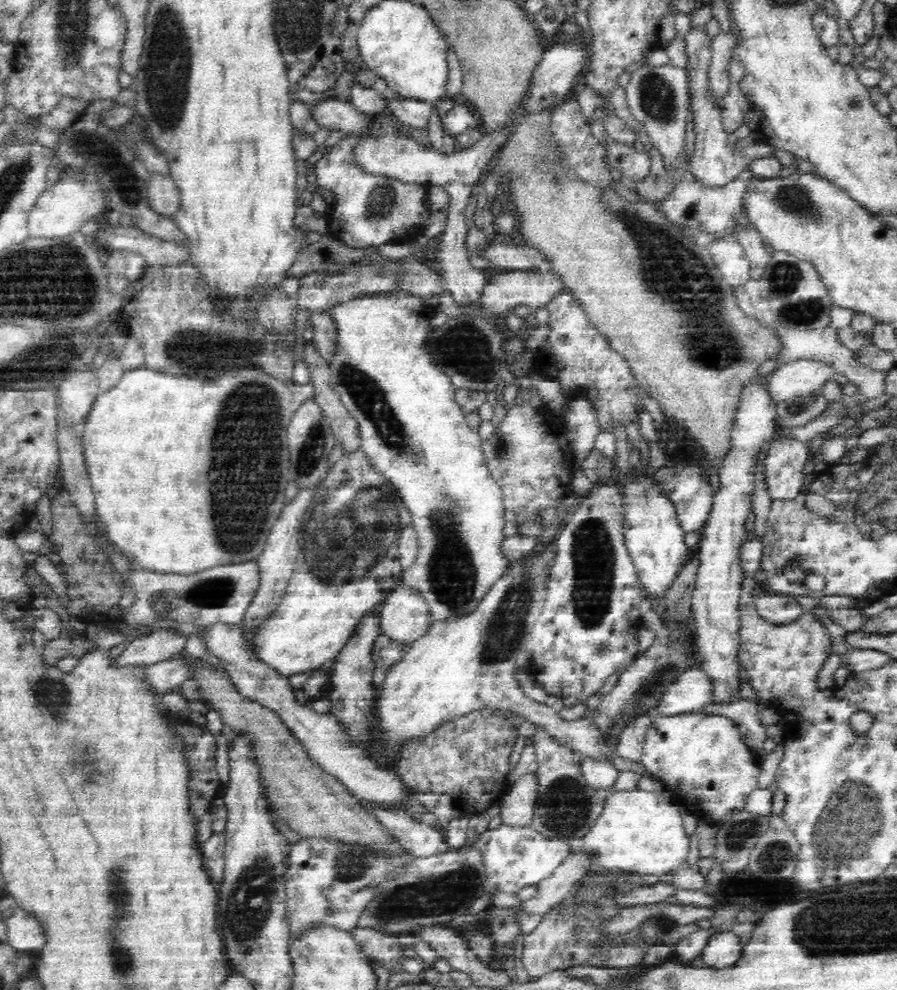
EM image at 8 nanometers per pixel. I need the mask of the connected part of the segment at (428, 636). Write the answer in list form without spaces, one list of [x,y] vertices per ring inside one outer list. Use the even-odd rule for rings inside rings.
[[[538,542],[532,550],[527,551],[522,557],[516,558],[514,561],[509,562],[506,569],[502,570],[500,574],[496,578],[494,578],[494,582],[490,582],[490,586],[488,590],[478,598],[478,602],[472,603],[467,610],[464,610],[462,614],[456,614],[454,616],[448,616],[449,618],[444,619],[434,619],[432,621],[432,626],[424,636],[418,638],[418,640],[412,641],[412,645],[408,652],[404,653],[404,656],[401,658],[400,662],[393,668],[390,669],[389,676],[385,682],[385,688],[382,693],[378,694],[378,702],[377,702],[377,715],[381,718],[382,728],[385,731],[385,750],[389,750],[389,754],[394,754],[394,758],[397,757],[398,748],[400,747],[400,740],[404,738],[404,736],[408,736],[408,734],[420,734],[422,732],[430,733],[434,727],[442,724],[442,722],[446,722],[448,720],[452,720],[452,718],[456,718],[458,716],[462,716],[463,714],[472,712],[473,710],[482,710],[482,709],[493,709],[493,710],[503,710],[503,711],[512,711],[514,714],[518,714],[518,716],[523,717],[525,720],[529,720],[540,728],[540,730],[545,733],[554,734],[557,738],[564,738],[564,736],[569,736],[569,740],[571,740],[571,746],[573,748],[579,748],[579,750],[583,750],[584,756],[601,756],[601,754],[608,755],[610,758],[608,751],[604,749],[604,746],[598,746],[596,739],[594,739],[595,730],[592,729],[592,725],[588,725],[586,723],[586,719],[584,717],[568,722],[560,719],[558,717],[558,713],[554,711],[550,706],[545,703],[536,702],[529,697],[524,695],[524,690],[520,687],[518,680],[516,680],[516,676],[514,676],[514,670],[516,668],[516,656],[518,656],[518,652],[524,652],[526,643],[531,638],[532,628],[535,626],[540,611],[542,610],[544,600],[546,598],[546,592],[549,589],[549,582],[553,580],[553,570],[554,566],[557,565],[558,562],[558,546],[556,542],[550,542],[550,544],[543,544],[542,542]]]

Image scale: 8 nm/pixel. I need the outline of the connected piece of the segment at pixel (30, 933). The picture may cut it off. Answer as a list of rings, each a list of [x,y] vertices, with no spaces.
[[[20,906],[6,920],[7,936],[9,943],[18,950],[39,950],[47,941],[44,922],[34,916],[35,912]]]

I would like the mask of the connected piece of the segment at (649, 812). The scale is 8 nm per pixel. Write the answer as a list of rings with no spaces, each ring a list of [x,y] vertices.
[[[636,787],[610,791],[602,796],[601,803],[599,817],[583,834],[583,846],[594,854],[594,864],[664,877],[684,866],[690,854],[690,839],[684,826],[680,801],[674,798],[669,789],[654,792]]]

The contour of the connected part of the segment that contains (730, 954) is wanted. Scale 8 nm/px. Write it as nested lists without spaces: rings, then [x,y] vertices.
[[[732,931],[714,933],[704,944],[700,957],[705,966],[725,968],[733,966],[742,952],[738,935]]]

